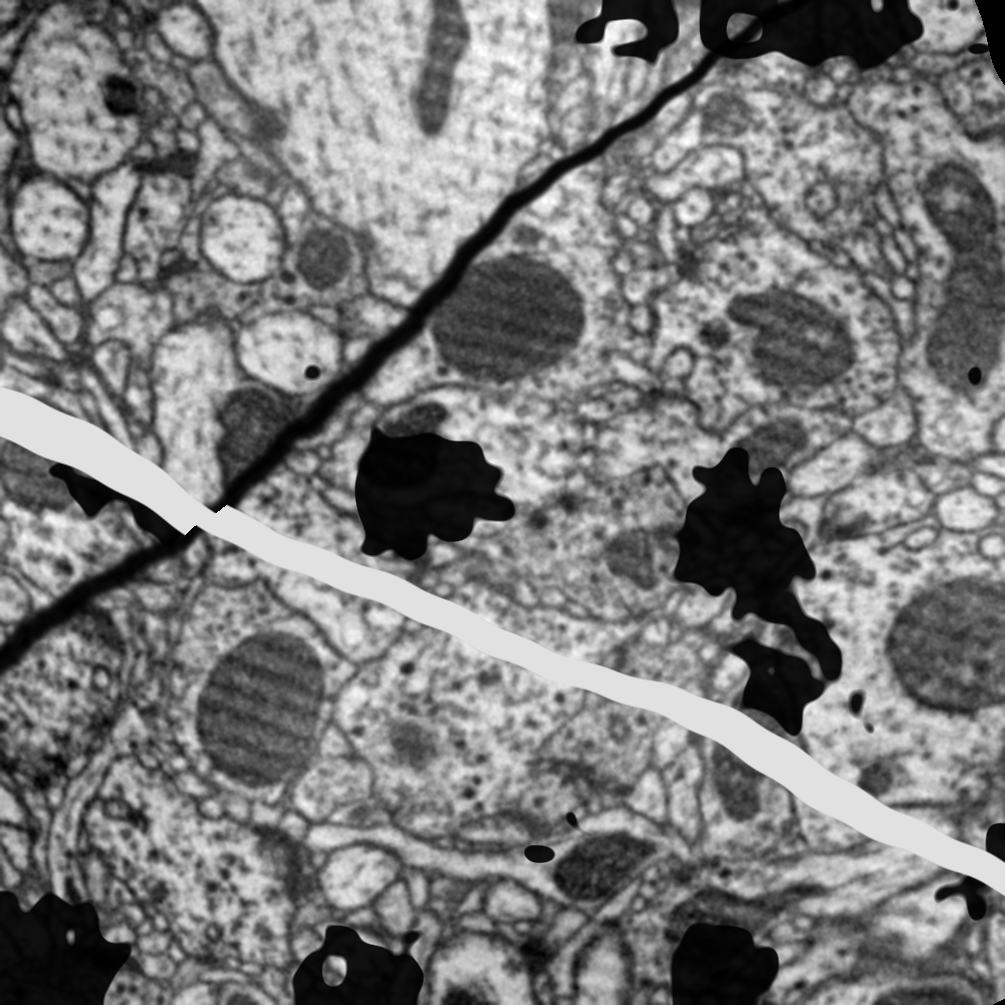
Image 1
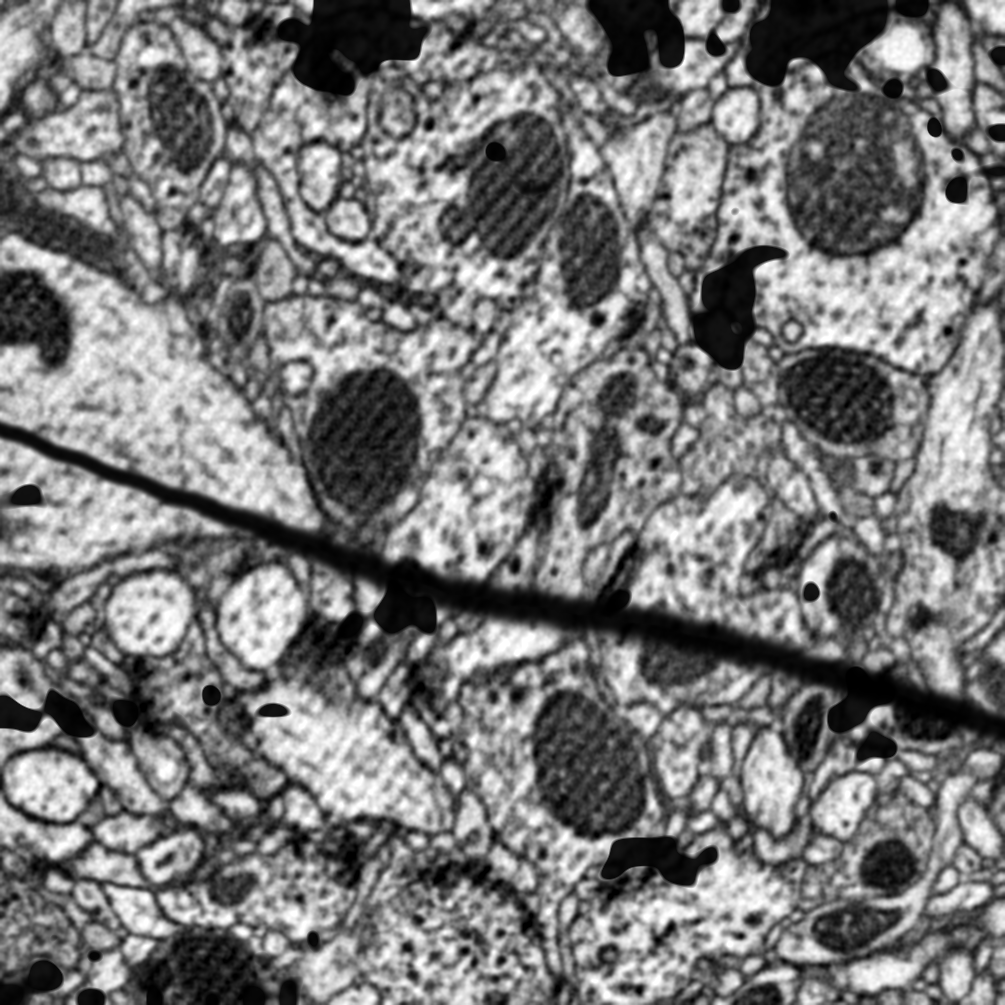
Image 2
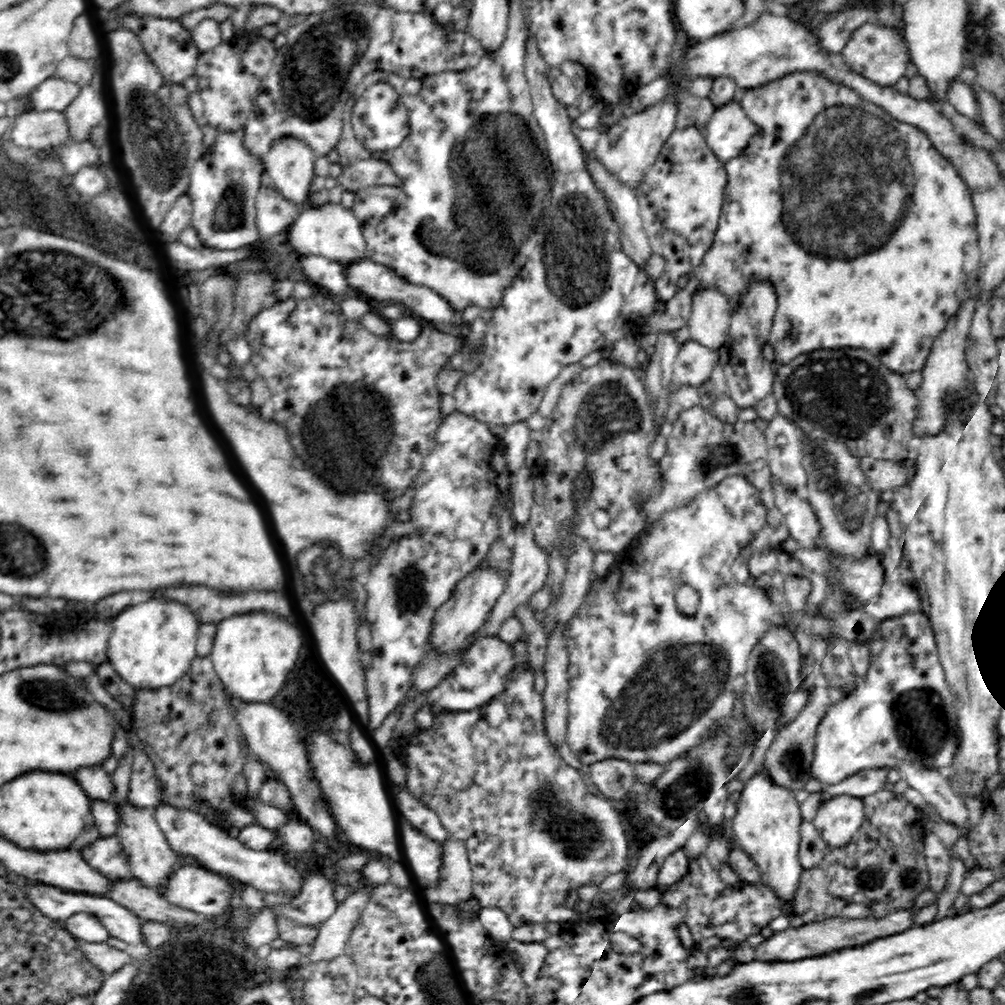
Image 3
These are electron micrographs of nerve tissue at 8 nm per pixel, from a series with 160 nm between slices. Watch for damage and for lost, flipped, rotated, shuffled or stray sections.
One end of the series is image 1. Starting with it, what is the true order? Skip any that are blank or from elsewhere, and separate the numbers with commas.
1, 2, 3

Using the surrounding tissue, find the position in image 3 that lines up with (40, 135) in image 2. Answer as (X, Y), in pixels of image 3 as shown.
(55, 129)

